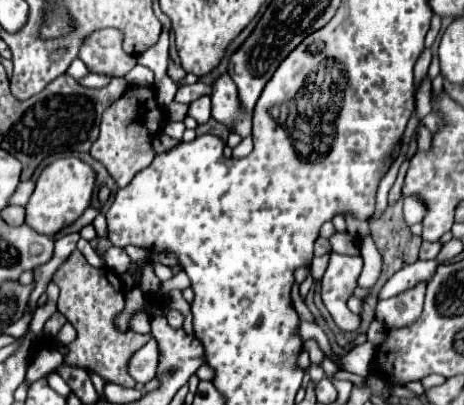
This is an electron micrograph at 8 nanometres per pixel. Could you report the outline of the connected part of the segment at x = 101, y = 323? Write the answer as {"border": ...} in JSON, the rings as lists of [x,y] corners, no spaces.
{"border":[[[76,249],[54,273],[54,281],[60,287],[58,311],[74,325],[78,337],[68,345],[66,363],[74,363],[78,367],[96,371],[104,381],[118,383],[122,387],[134,387],[136,381],[128,373],[128,361],[132,355],[148,343],[148,335],[140,335],[134,331],[120,333],[114,329],[114,319],[124,307],[122,297],[118,295],[118,277],[108,269],[92,267],[84,255]]]}

